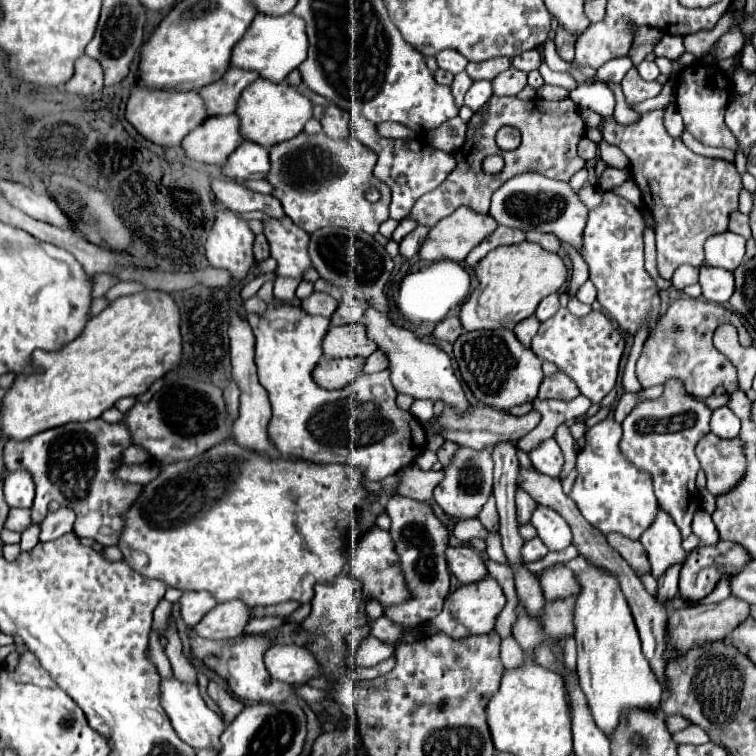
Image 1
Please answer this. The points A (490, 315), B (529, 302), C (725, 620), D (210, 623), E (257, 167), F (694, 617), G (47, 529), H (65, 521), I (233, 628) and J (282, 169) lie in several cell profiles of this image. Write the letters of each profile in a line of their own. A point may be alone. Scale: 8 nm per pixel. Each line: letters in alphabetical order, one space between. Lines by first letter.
A B
C F
D I
E
G H
J

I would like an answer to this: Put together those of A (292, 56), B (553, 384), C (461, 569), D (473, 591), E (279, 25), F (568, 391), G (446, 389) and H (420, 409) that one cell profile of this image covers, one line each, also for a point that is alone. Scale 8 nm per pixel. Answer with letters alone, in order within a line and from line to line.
A E
B F
C
D
G
H

